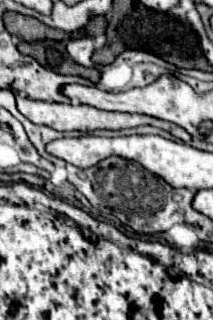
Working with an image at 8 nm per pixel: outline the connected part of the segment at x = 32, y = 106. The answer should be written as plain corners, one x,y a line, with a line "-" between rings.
17,94
17,110
31,120
33,124
43,124
49,126
53,130
79,130
79,132
91,132
91,130
99,130
99,128
107,128
107,130
121,130
121,128
133,128
133,126
141,126
141,124
149,124
149,126
157,126
161,130
171,132
175,138
183,140
183,142
191,142
191,136
177,124
169,124
165,120
153,118
153,116
143,116
143,114
123,114
123,112
107,112
107,110
97,110
93,106
85,106
85,104
57,104
57,102
41,102
41,100
29,100

